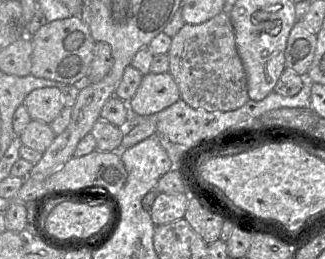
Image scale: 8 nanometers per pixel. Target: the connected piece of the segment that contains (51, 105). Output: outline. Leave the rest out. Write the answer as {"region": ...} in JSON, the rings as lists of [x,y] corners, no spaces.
{"region":[[[43,87],[33,90],[24,99],[23,105],[32,120],[49,125],[64,108],[62,92],[56,87]]]}

